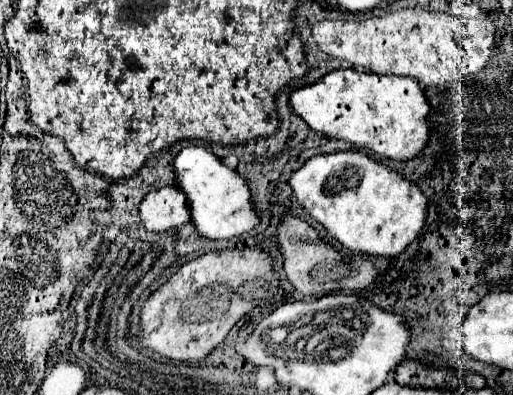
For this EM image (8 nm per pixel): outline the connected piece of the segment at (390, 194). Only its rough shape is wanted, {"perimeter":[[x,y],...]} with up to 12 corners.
{"perimeter":[[363,152],[313,156],[299,206],[353,254],[399,256],[421,190]]}

